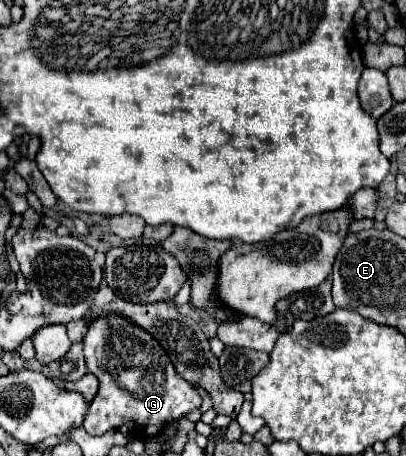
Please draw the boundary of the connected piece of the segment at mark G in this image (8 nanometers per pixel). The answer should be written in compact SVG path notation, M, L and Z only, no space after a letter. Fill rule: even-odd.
M110 315L110 319L90 323L84 337L84 357L88 371L100 381L98 395L92 399L82 423L90 435L104 435L110 429L126 425L138 439L156 437L164 425L186 417L202 405L202 397L176 373L158 341L126 319Z

